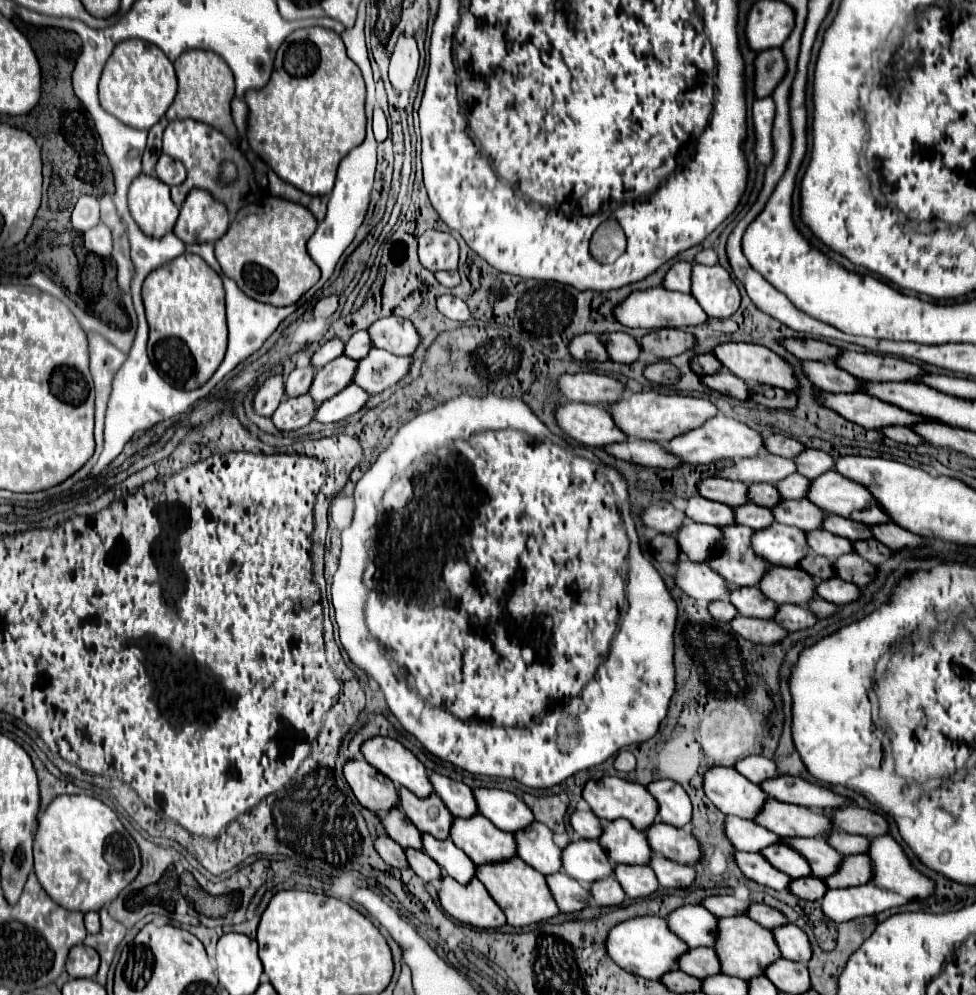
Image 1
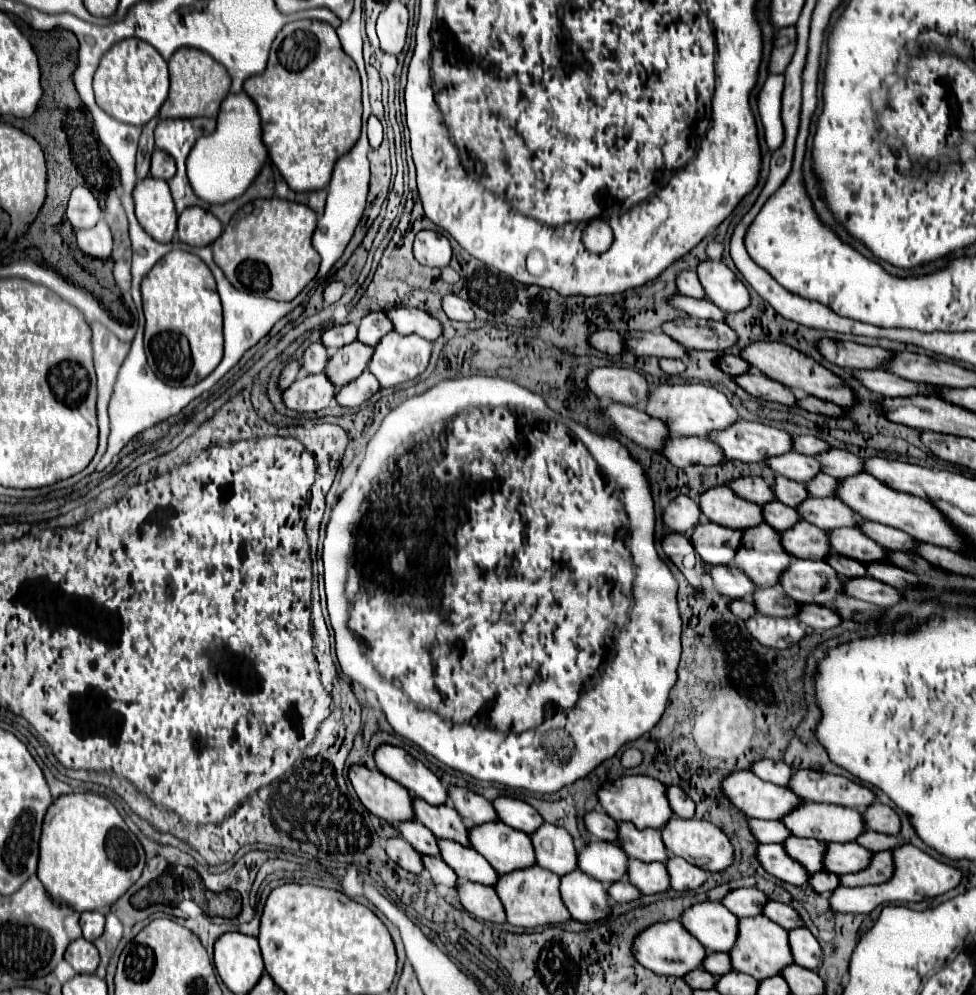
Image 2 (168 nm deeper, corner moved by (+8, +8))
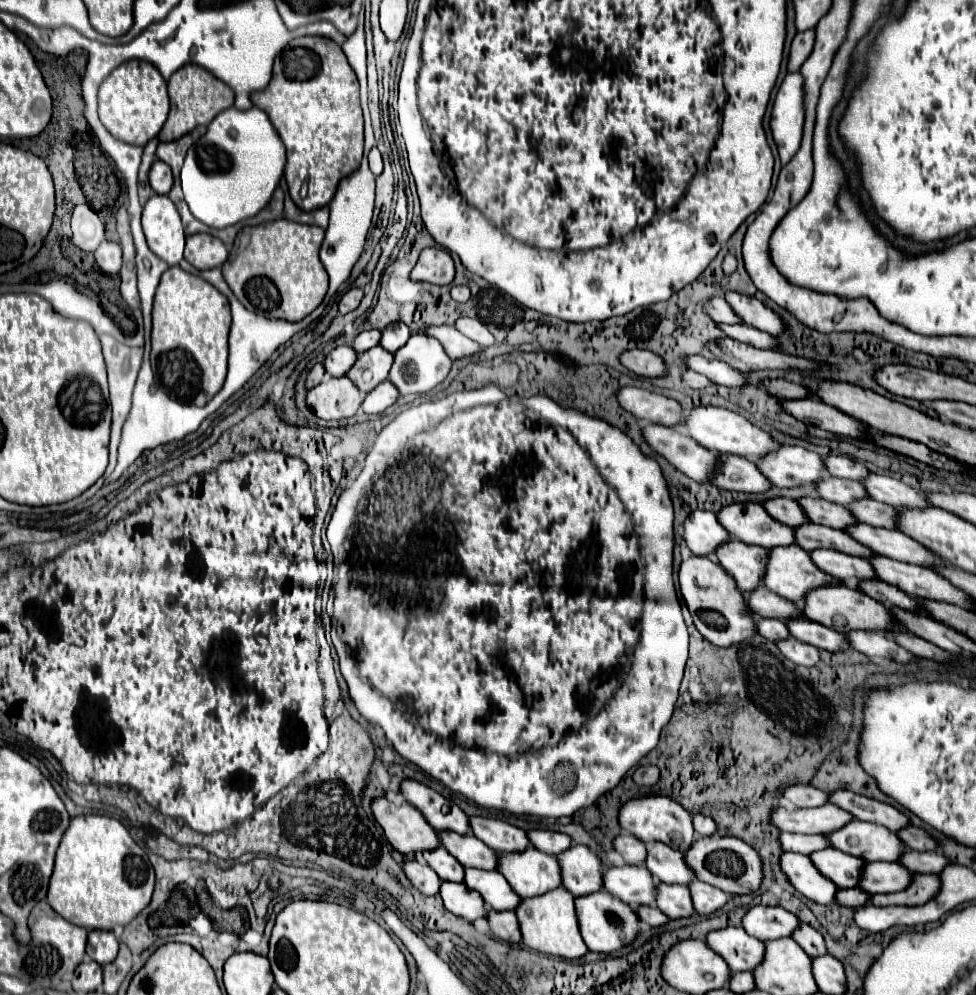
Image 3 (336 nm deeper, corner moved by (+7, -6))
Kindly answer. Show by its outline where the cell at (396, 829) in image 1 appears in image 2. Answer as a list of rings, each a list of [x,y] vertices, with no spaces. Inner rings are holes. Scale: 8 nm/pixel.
[[[404,820],[398,824],[398,832],[400,836],[404,836],[404,840],[408,844],[414,846],[414,850],[418,850],[420,854],[432,854],[438,856],[438,846],[436,846],[436,836],[422,826],[418,820]]]

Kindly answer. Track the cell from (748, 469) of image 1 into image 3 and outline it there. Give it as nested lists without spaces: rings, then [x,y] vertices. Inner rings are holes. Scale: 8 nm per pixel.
[[[829,476],[829,478],[821,480],[815,488],[817,488],[821,498],[835,502],[835,504],[841,504],[841,506],[851,506],[855,500],[869,498],[867,488],[855,480],[843,480],[843,478]]]

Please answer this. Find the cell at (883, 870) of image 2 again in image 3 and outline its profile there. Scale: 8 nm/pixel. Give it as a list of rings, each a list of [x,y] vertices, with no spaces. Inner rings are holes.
[[[917,874],[913,876],[913,884],[895,894],[875,894],[871,898],[871,904],[875,906],[921,906],[933,900],[937,892],[941,890],[941,880],[939,876],[933,874]]]

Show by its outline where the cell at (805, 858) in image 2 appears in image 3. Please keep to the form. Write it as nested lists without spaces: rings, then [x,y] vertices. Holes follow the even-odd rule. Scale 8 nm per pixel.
[[[835,848],[815,852],[811,854],[811,860],[823,876],[829,876],[841,888],[857,888],[861,880],[861,866],[865,866],[865,860]]]

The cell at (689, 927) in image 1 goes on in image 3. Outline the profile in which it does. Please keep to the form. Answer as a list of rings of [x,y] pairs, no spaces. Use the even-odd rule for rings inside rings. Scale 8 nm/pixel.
[[[729,926],[715,930],[707,936],[707,944],[727,960],[733,972],[753,972],[753,968],[757,968],[757,964],[765,958],[765,944],[749,936],[743,928]]]

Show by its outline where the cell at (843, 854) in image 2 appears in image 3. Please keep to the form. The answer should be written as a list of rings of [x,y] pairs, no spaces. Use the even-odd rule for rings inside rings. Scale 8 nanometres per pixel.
[[[867,862],[859,888],[869,894],[889,894],[909,888],[911,882],[913,872],[909,868],[901,868],[897,862]]]

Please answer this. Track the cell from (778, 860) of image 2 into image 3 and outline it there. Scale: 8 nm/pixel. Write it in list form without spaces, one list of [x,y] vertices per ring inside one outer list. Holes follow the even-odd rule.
[[[785,852],[781,856],[781,868],[787,874],[789,882],[809,900],[817,904],[835,902],[835,894],[839,886],[835,886],[833,880],[829,880],[827,876],[821,876],[821,872],[817,872],[809,856]]]

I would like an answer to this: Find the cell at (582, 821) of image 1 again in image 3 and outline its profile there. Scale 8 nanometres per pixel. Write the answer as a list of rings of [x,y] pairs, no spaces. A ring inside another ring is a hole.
[[[621,832],[621,834],[615,838],[613,844],[615,844],[615,850],[623,854],[623,858],[625,858],[627,864],[635,864],[635,866],[645,864],[647,846],[645,846],[641,840],[637,840],[633,834]]]

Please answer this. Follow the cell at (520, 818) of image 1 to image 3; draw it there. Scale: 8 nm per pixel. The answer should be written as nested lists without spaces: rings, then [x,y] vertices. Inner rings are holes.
[[[531,830],[531,832],[527,832],[527,836],[537,850],[547,852],[551,856],[557,856],[557,854],[561,854],[561,852],[565,852],[573,846],[573,840],[567,834],[561,834],[561,832]]]

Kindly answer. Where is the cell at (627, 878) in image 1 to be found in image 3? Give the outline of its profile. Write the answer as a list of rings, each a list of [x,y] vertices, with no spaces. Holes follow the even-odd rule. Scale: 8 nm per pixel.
[[[659,884],[657,886],[657,904],[661,912],[665,912],[669,918],[689,918],[695,914],[691,892],[687,886],[675,886],[675,884]]]

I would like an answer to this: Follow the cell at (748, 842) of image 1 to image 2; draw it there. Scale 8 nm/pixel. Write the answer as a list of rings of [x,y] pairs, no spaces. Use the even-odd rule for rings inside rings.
[[[750,818],[748,828],[752,836],[758,840],[758,844],[770,844],[770,842],[784,842],[790,832],[780,820],[758,820]]]

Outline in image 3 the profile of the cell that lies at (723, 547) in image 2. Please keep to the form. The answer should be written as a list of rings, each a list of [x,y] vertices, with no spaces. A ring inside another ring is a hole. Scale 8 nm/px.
[[[731,540],[717,548],[719,564],[735,578],[743,594],[751,594],[757,586],[763,584],[769,550],[761,546],[751,546],[741,540]]]

